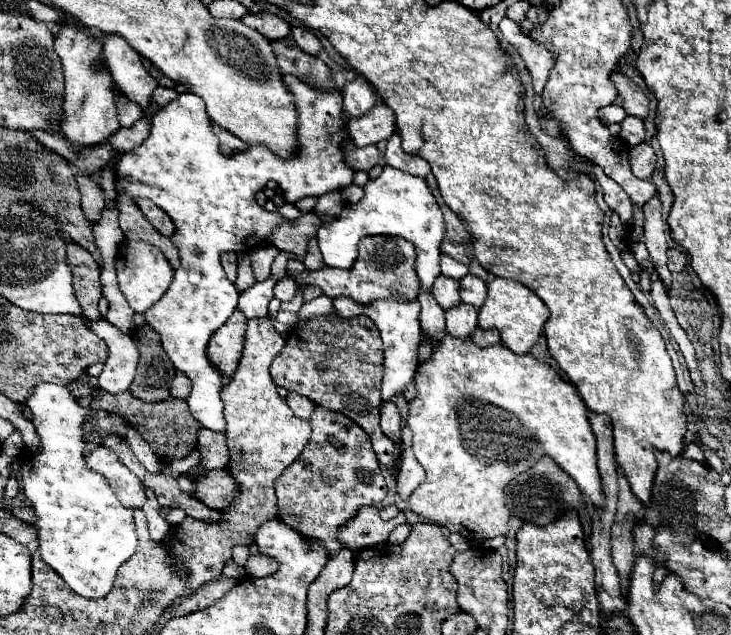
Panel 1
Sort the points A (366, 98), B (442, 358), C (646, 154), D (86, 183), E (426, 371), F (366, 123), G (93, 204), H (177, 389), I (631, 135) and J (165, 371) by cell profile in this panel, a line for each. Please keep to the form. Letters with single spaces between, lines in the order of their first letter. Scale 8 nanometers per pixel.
A
B E
C
D G
F
H
I
J

